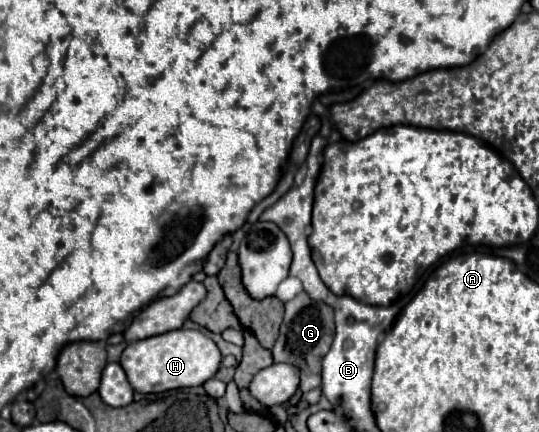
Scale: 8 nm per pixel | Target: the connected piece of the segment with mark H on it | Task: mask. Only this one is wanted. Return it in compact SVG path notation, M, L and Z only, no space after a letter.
M171 330L159 336L131 342L121 354L121 366L129 378L133 390L141 394L167 392L175 388L201 386L211 380L221 366L221 352L217 344L199 330Z

